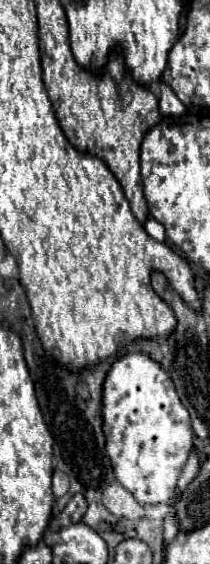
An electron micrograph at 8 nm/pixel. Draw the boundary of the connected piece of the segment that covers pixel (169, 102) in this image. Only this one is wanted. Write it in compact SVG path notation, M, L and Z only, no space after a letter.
M162 81L159 82L159 112L163 116L181 116L185 112L183 102L177 100L175 92Z

